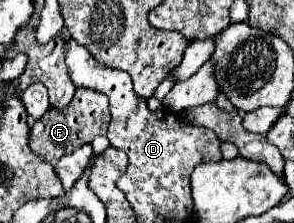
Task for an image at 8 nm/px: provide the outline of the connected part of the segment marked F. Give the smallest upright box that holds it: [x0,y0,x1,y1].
[30,88,110,162]

